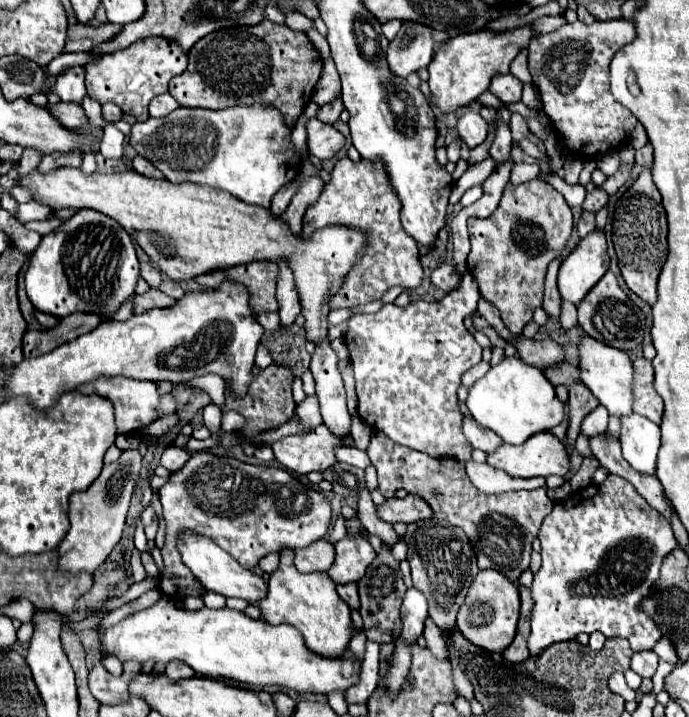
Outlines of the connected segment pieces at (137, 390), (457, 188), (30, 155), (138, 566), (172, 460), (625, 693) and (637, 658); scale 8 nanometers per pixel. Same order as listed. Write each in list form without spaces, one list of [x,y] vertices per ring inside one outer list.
[[[98,378],[98,382],[90,382],[84,394],[98,394],[102,398],[108,398],[114,406],[114,416],[116,416],[116,428],[118,434],[132,434],[138,432],[140,428],[146,428],[150,422],[160,420],[166,414],[176,412],[176,400],[174,396],[160,394],[156,382],[138,382],[132,378]]]
[[[489,156],[484,161],[468,167],[462,177],[454,184],[449,203],[451,205],[457,204],[466,190],[475,186],[482,185],[483,182],[495,170],[494,160]]]
[[[26,148],[24,154],[22,154],[22,158],[20,158],[20,170],[18,170],[18,174],[22,176],[22,174],[28,174],[30,170],[34,170],[38,166],[38,162],[42,160],[42,156],[44,156],[42,152]]]
[[[134,550],[130,564],[132,564],[134,580],[136,580],[136,582],[142,582],[142,580],[146,578],[146,570],[144,570],[144,566],[142,566],[142,562],[140,562],[140,552],[138,552],[138,550]]]
[[[168,446],[164,452],[162,452],[162,458],[160,458],[160,464],[174,472],[178,468],[182,468],[182,462],[186,462],[186,458],[190,458],[190,454],[184,450],[184,448],[178,448],[178,446]]]
[[[614,672],[614,674],[610,676],[610,680],[608,680],[608,686],[610,686],[610,690],[612,690],[614,694],[620,694],[624,700],[634,700],[634,694],[636,694],[636,692],[626,684],[622,672]]]
[[[648,650],[648,652],[636,652],[632,656],[632,670],[640,676],[640,678],[652,678],[654,672],[656,672],[656,666],[658,666],[658,656]]]

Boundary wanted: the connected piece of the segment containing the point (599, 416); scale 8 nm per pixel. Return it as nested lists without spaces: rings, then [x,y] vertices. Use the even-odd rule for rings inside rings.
[[[598,406],[590,416],[584,418],[582,422],[582,432],[586,438],[592,438],[592,436],[600,436],[606,432],[606,426],[608,426],[609,414],[606,412],[604,406]]]

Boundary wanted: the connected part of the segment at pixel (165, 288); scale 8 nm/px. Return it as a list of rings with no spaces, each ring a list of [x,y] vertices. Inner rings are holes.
[[[164,278],[164,280],[162,280],[160,290],[162,290],[164,294],[168,294],[168,296],[176,298],[176,300],[180,300],[180,298],[184,296],[184,290],[180,288],[180,284],[178,284],[178,282],[174,282],[174,280],[170,280],[170,278]]]

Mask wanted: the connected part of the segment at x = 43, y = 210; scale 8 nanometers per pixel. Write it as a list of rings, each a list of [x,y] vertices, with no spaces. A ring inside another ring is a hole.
[[[26,202],[26,204],[18,204],[16,208],[16,218],[20,222],[30,222],[30,220],[44,220],[48,216],[50,208],[48,206],[40,206],[38,202]]]

